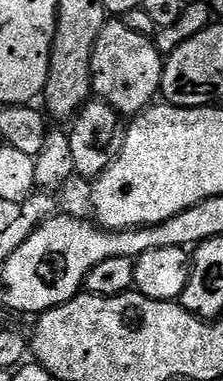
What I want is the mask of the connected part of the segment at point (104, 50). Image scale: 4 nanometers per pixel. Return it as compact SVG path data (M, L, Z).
M108 20L97 39L91 60L91 87L98 100L114 107L120 115L138 115L160 92L165 57L157 51L150 36L146 37L119 21L122 20Z

